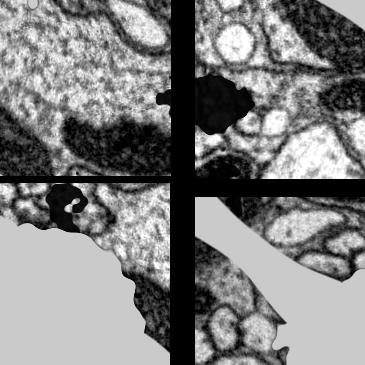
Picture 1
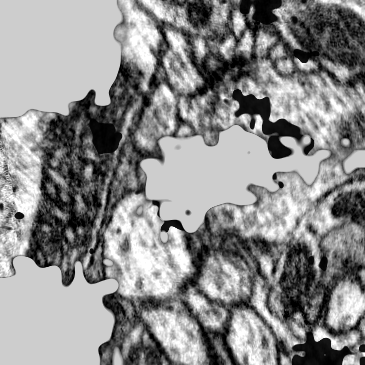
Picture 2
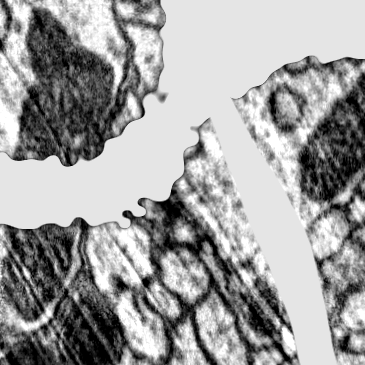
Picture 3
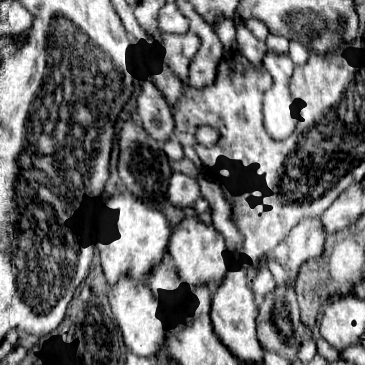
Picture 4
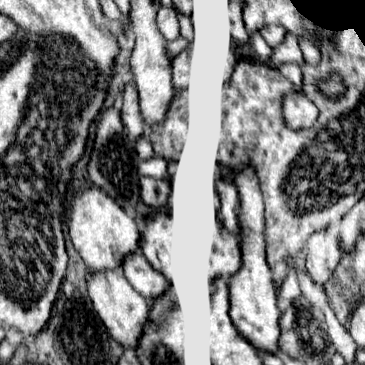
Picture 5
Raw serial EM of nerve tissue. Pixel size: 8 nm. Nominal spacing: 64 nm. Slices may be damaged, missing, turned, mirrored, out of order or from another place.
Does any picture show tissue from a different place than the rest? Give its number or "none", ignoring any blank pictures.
1

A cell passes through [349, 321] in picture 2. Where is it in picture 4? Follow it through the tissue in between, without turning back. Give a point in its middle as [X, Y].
[344, 322]

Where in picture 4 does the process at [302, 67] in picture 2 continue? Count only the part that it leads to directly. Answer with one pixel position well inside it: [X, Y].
[298, 54]

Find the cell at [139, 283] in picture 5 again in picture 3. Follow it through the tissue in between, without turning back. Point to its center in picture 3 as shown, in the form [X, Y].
[168, 306]

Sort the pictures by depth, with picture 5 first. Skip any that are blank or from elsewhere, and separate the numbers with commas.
5, 4, 3, 2

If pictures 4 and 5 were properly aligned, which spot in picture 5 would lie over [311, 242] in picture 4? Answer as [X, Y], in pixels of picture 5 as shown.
[335, 241]

